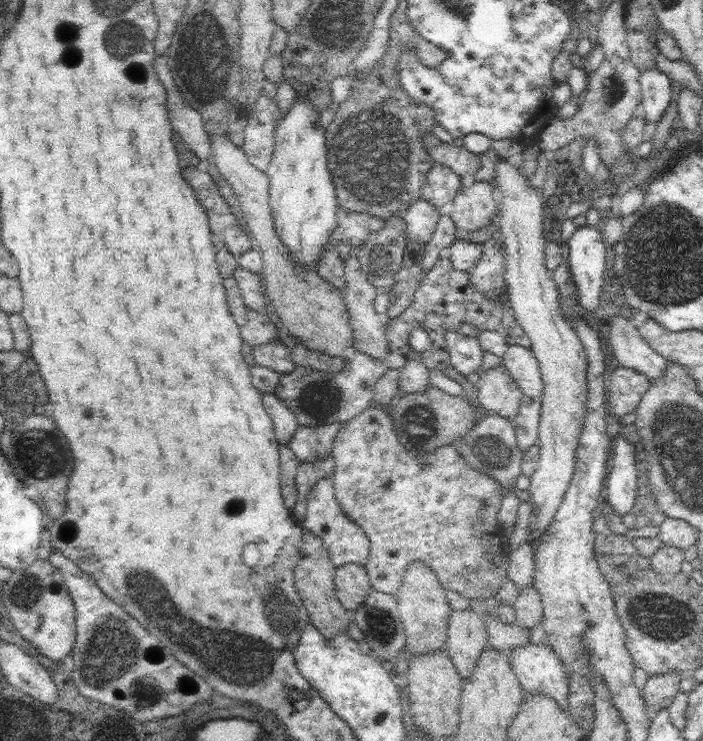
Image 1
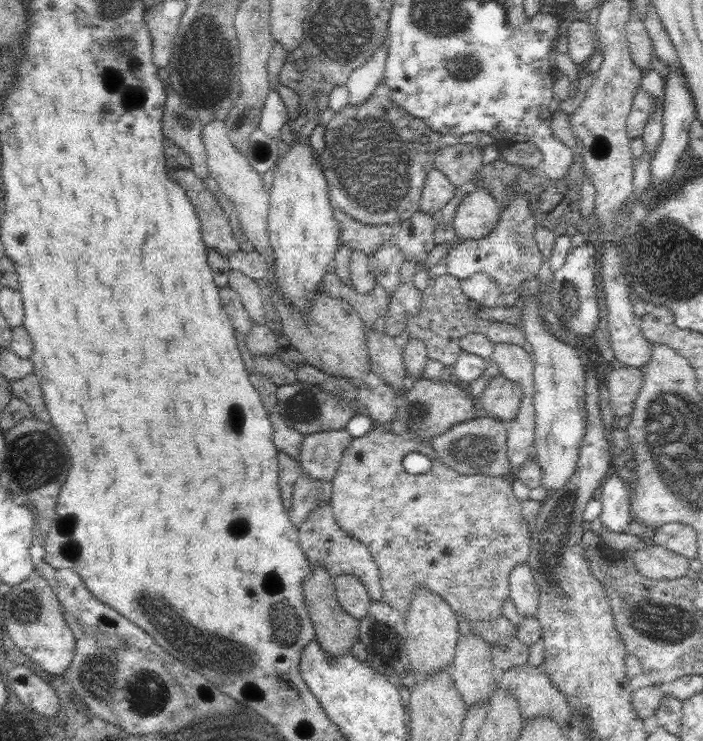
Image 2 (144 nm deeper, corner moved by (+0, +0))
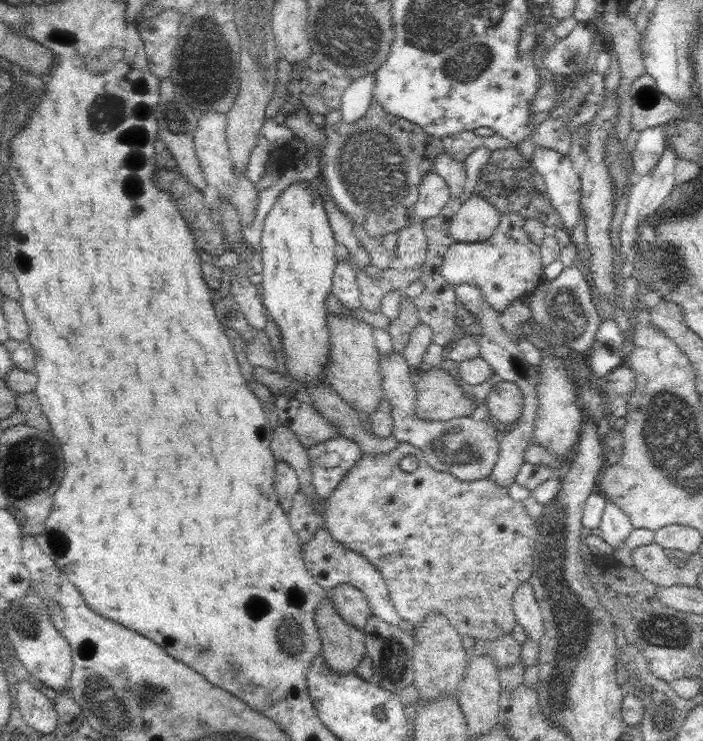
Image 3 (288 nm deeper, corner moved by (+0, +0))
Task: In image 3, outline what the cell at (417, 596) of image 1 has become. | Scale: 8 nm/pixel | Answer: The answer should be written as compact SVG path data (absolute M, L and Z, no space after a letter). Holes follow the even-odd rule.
M431 614L421 626L413 628L413 686L423 696L423 700L437 700L441 696L455 696L457 686L461 682L461 676L465 672L465 662L469 658L469 652L461 648L461 634L451 626L451 622L443 614Z

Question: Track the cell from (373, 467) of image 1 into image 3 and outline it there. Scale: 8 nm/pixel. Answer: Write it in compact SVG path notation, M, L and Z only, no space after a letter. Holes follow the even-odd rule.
M399 442L399 446L389 454L363 452L363 458L351 466L323 504L327 508L325 528L333 542L363 556L381 572L389 600L405 626L415 628L421 626L427 616L443 614L461 638L469 636L487 642L513 632L517 620L511 598L515 590L531 578L537 530L521 502L511 500L507 490L495 484L493 478L475 482L459 480L449 472L431 468L419 448ZM407 454L417 458L417 468L413 472L403 472L399 466L399 460Z

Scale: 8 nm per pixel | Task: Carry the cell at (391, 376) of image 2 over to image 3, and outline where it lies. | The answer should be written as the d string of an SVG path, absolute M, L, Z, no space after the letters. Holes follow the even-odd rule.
M397 352L391 356L381 356L379 358L381 366L381 376L383 376L383 392L385 398L389 400L391 406L391 416L393 416L393 438L399 442L407 442L423 452L427 458L427 464L439 472L449 472L451 476L465 480L465 482L475 482L483 480L491 474L497 456L499 456L499 432L491 428L489 422L475 422L471 418L453 418L447 422L441 420L419 420L415 414L415 402L417 402L417 392L413 386L415 372L409 368L405 358Z

